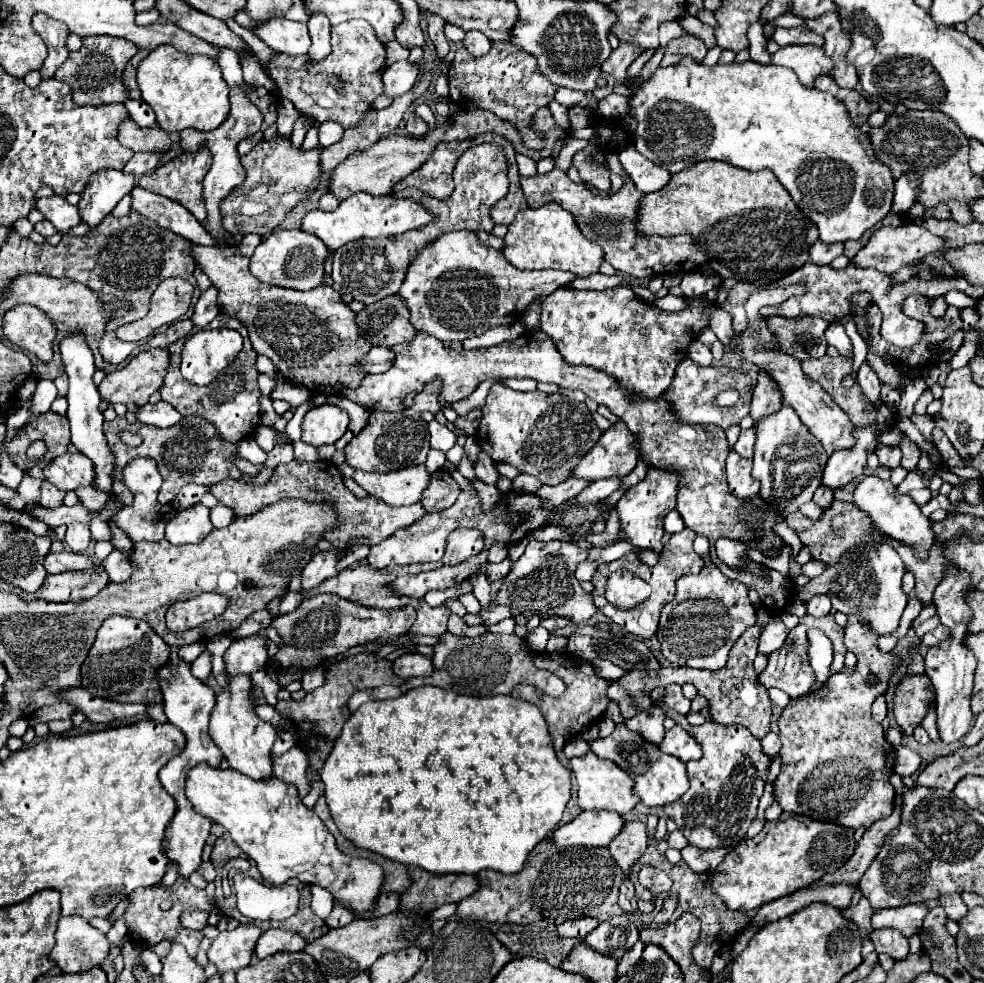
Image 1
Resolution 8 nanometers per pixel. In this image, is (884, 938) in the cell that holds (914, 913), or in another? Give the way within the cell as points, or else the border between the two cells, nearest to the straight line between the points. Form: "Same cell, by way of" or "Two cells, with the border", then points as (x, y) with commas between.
Two cells, with the border (875, 929), (895, 928), (896, 930), (900, 930), (900, 932), (902, 932), (902, 934), (904, 934), (904, 936), (906, 936), (906, 938), (908, 939)

